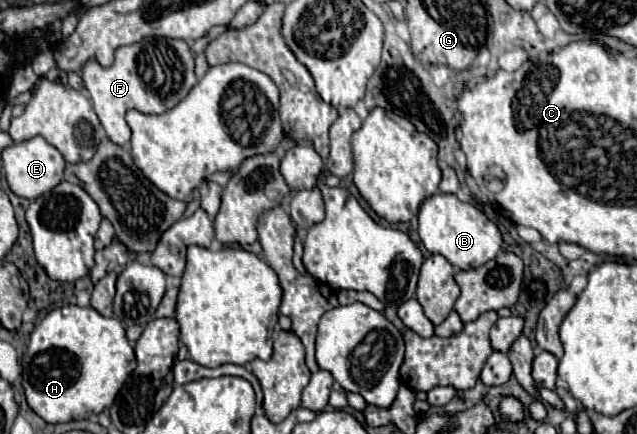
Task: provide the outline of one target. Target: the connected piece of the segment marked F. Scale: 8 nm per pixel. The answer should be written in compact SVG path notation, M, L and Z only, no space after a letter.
M164 37L118 47L116 61L108 69L102 69L96 61L88 61L84 65L82 79L108 139L116 145L128 143L128 123L124 119L126 111L136 109L142 113L166 113L176 107L198 81L194 77L194 57L188 45L180 39Z

